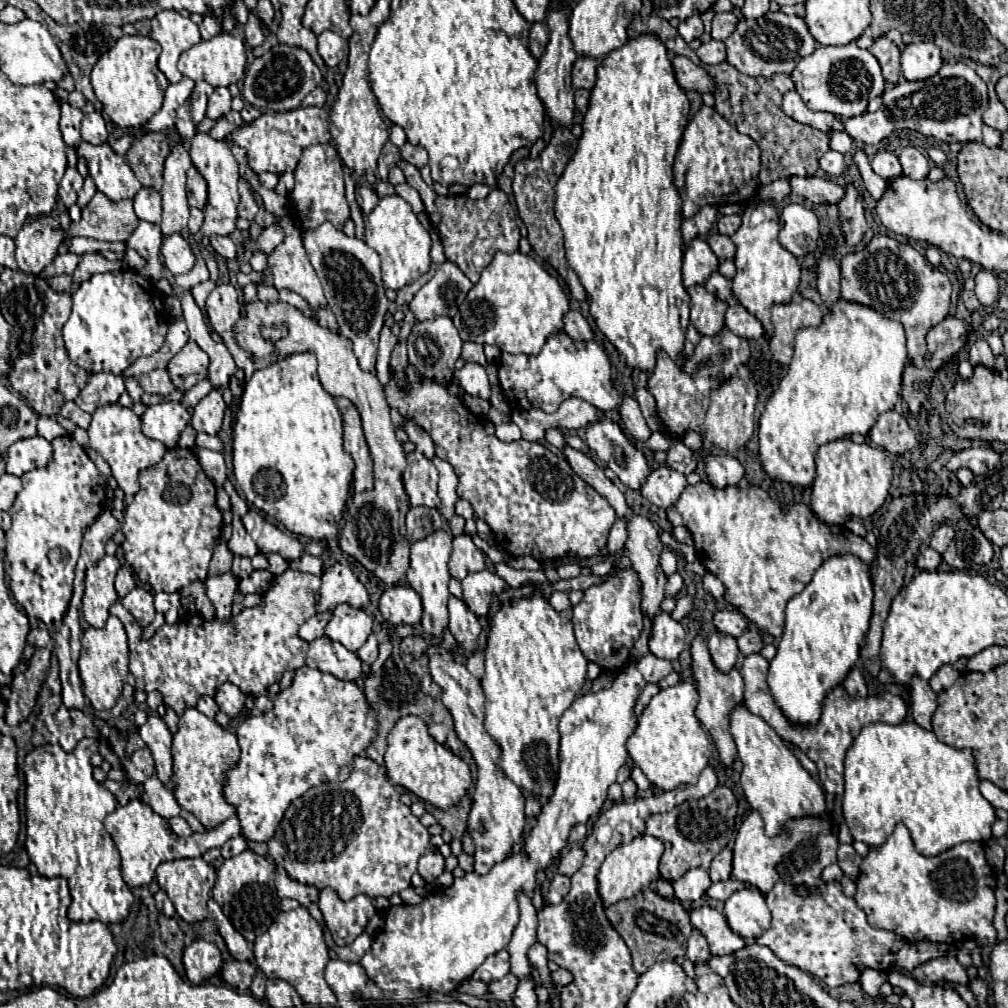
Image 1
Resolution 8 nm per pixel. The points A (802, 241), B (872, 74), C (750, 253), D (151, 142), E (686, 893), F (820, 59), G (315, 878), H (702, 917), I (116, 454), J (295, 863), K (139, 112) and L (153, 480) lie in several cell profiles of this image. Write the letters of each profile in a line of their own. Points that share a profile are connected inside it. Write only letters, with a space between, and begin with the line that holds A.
A
B F
C
D
E
G J
H
I
K
L

